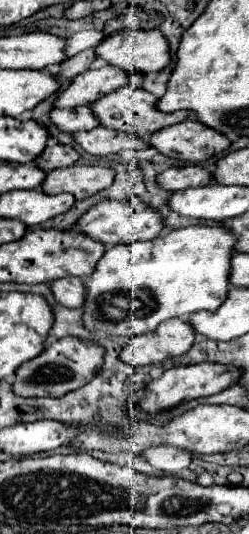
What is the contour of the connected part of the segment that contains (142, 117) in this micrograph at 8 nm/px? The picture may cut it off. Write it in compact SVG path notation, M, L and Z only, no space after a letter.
M125 84L119 90L113 90L113 92L105 94L103 98L91 102L89 108L93 110L93 114L97 116L101 126L111 128L111 130L119 130L119 132L127 132L127 134L131 134L133 138L139 138L139 140L147 140L151 132L135 132L135 130L153 130L155 132L155 130L161 130L165 126L183 122L187 118L195 118L193 114L187 114L187 112L163 114L163 112L155 110L155 102L157 102L157 98L151 92L147 92L147 90L143 90L135 84Z

